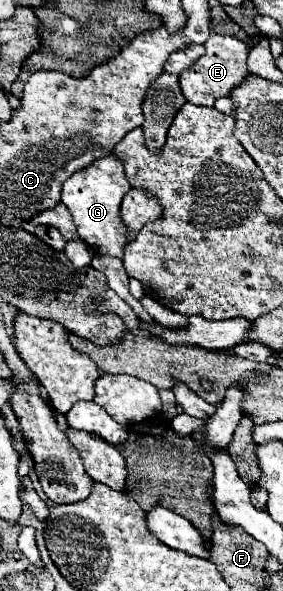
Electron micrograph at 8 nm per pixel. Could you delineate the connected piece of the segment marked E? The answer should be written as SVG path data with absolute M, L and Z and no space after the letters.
M213 33L205 43L205 55L199 57L191 69L187 69L179 75L179 85L181 85L181 91L187 97L187 101L193 105L209 107L215 103L215 99L227 97L231 93L231 89L235 89L235 87L239 87L239 83L247 81L247 77L253 75L247 69L249 51L251 49L247 43L243 43L235 37L229 37L229 35Z

